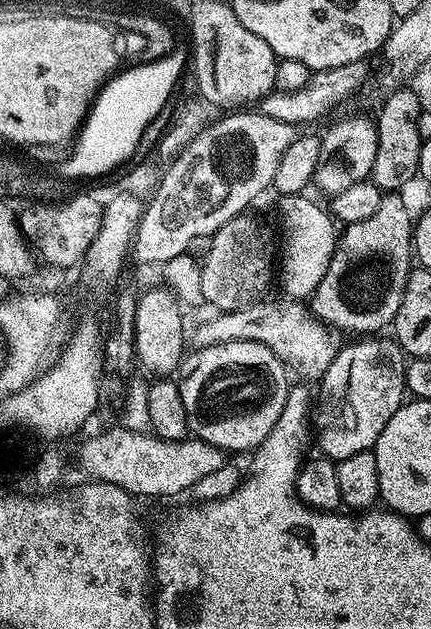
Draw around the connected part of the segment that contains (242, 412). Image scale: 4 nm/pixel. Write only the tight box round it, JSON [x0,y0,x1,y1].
[177,341,289,454]

